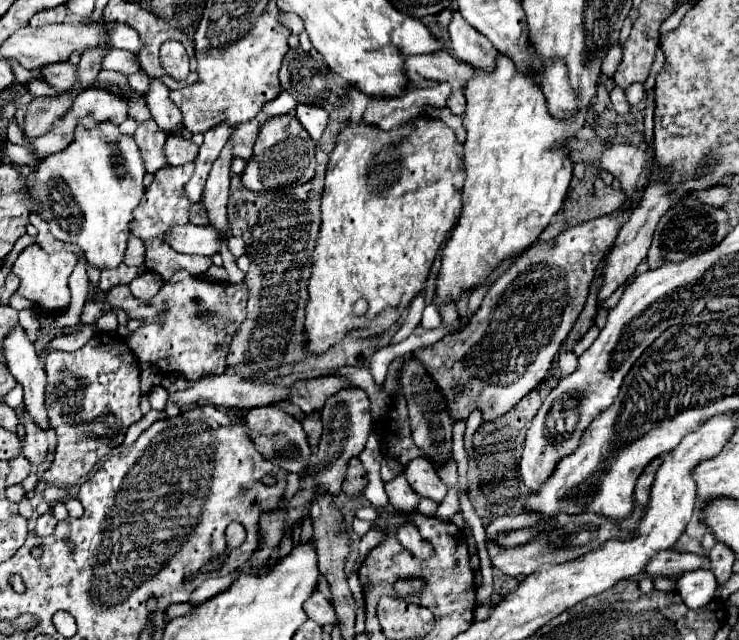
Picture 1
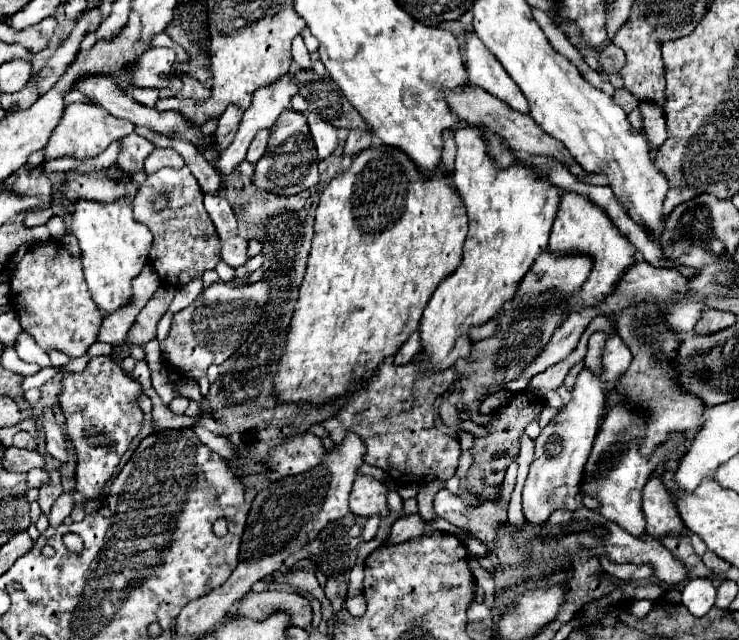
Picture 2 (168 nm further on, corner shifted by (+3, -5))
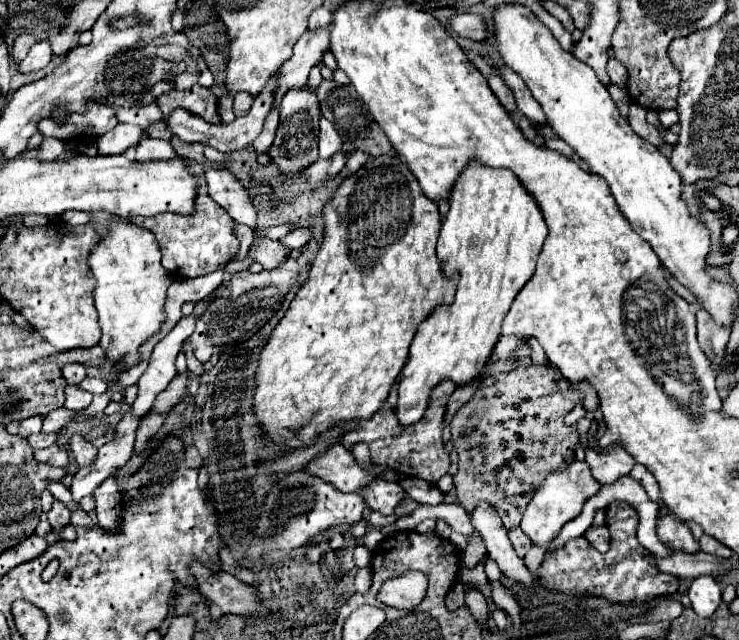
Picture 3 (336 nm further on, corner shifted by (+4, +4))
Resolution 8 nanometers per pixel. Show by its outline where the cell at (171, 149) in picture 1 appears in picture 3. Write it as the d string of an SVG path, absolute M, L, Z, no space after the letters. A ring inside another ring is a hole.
M147 137L147 141L143 141L143 145L137 147L139 161L161 161L161 159L171 159L171 157L177 157L177 153L165 139Z

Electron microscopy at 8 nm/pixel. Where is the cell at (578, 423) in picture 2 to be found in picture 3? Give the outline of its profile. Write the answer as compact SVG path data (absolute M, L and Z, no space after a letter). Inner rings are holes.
M573 459L565 469L557 469L553 473L549 473L545 477L545 481L539 485L539 489L531 495L531 501L523 513L521 519L521 529L527 533L527 537L535 543L545 547L551 539L555 539L555 535L561 531L561 527L575 519L581 513L583 503L595 495L601 489L601 485L593 479L591 469L587 465L587 461L579 461Z

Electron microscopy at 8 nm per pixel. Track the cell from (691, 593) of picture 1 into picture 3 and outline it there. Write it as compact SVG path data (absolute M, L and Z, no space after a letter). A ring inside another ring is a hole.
M711 575L693 579L687 595L691 599L693 611L699 617L711 617L711 613L715 613L715 609L721 603L721 587L719 587L717 579Z

